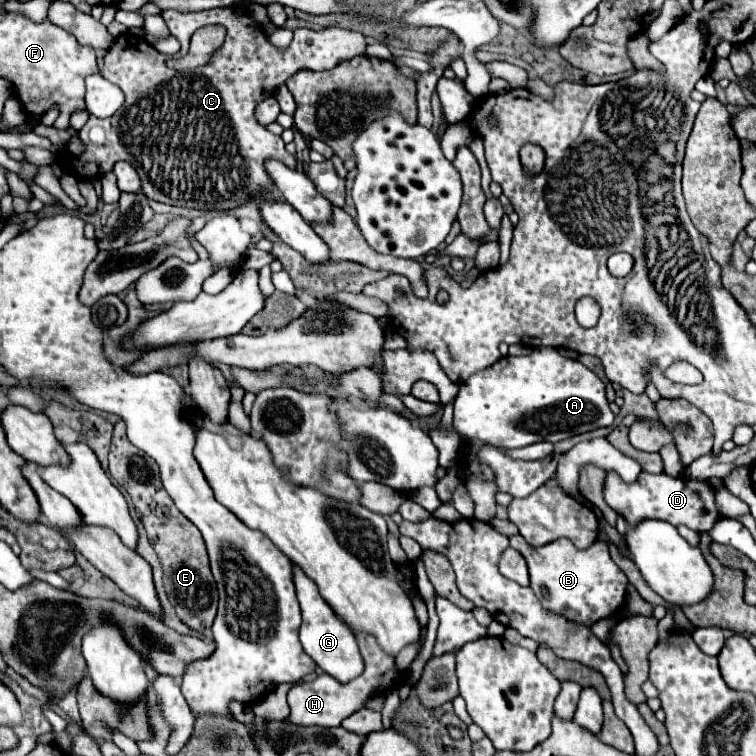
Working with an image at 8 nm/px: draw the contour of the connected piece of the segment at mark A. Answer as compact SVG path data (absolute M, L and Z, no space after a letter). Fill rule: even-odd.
M539 347L523 357L501 357L493 367L473 373L467 381L461 383L461 389L455 397L455 431L465 439L479 439L489 445L513 449L527 447L537 441L557 443L571 435L593 431L597 427L607 427L613 423L613 411L605 397L603 381L587 369L577 359L563 357L553 347Z

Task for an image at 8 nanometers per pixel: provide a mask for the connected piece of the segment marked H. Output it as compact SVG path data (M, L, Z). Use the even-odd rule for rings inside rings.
M357 635L357 643L359 643L359 649L361 649L361 655L363 655L363 661L365 661L365 671L357 677L357 679L353 679L353 681L349 681L349 683L339 683L339 681L335 681L333 677L329 677L327 673L325 675L319 675L315 681L311 681L311 683L295 683L293 687L291 687L291 691L289 691L289 697L287 697L287 701L289 701L289 709L291 709L291 713L289 713L289 717L285 719L287 723L295 723L295 725L299 725L299 727L313 727L313 725L317 725L317 727L337 727L337 725L341 725L341 721L345 719L345 717L349 717L351 713L355 713L355 711L359 711L359 709L363 709L363 705L365 705L365 701L367 701L367 697L373 693L373 691L377 691L377 689L391 689L391 687L395 687L397 683L399 683L399 679L401 679L401 673L397 673L397 669L395 669L395 663L393 663L393 657L389 657L387 653L383 653L381 649L379 649L379 645L375 643L375 639L373 639L373 635ZM395 669L395 681L387 681L387 675L391 673Z

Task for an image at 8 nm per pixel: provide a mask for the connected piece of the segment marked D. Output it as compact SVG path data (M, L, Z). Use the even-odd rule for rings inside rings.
M607 473L605 479L605 501L609 507L621 515L629 527L635 527L635 523L643 523L643 519L659 519L667 521L673 527L685 525L697 533L703 533L709 529L721 513L715 507L715 489L707 481L695 481L689 477L667 477L665 473L653 475L653 473L641 473L639 479L631 485L627 485L617 473Z

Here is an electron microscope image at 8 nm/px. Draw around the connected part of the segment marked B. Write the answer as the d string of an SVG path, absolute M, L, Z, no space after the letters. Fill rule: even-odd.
M520 534L509 539L510 546L523 553L529 575L531 589L545 609L565 615L571 621L591 625L603 617L609 617L625 603L625 589L629 585L627 575L613 563L609 555L609 545L605 541L595 541L589 549L577 549L569 539L557 539L541 547L531 547Z

